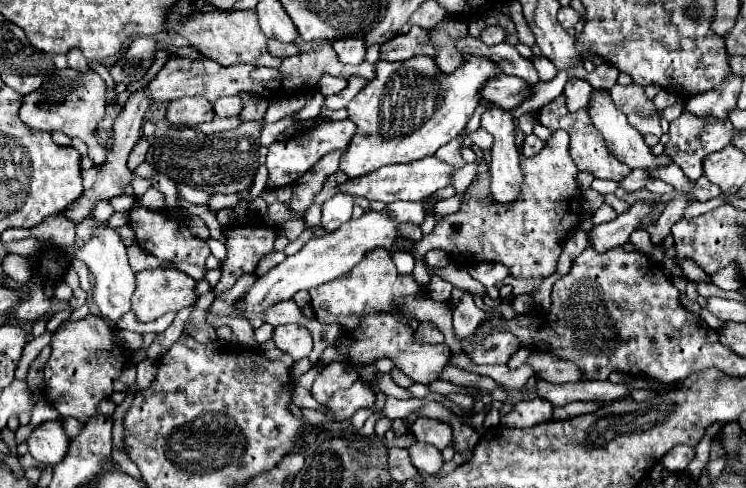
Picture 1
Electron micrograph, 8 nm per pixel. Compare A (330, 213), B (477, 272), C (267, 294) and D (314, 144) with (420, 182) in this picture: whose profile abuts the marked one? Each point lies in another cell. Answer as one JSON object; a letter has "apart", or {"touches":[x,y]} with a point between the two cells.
{"A":{"touches":[346,193]},"B":"apart","C":{"touches":[404,200]},"D":"apart"}

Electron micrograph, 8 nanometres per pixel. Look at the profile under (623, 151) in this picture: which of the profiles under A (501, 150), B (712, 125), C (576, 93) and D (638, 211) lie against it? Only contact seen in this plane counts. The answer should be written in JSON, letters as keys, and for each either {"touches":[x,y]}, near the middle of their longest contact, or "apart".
{"A":"apart","B":{"touches":[667,157]},"C":{"touches":[589,98]},"D":"apart"}

